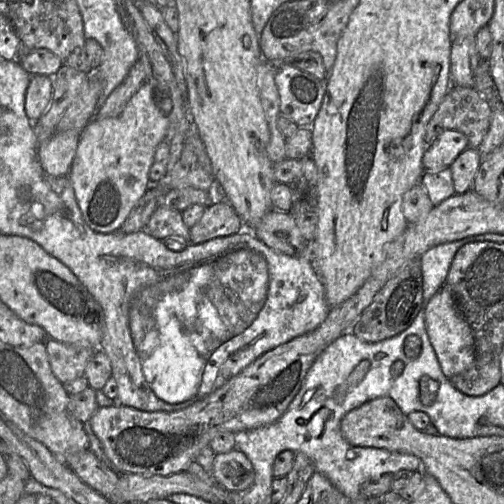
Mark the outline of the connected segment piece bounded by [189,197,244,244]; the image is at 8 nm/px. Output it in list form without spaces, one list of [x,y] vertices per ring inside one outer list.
[[[216,197],[206,207],[201,219],[189,229],[189,243],[203,243],[243,230],[243,222],[223,198]]]

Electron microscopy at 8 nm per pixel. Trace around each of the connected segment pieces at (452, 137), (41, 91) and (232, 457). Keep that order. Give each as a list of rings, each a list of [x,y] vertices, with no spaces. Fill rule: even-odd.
[[[445,130],[428,145],[422,164],[425,172],[436,173],[449,168],[468,147],[467,137],[457,130]]]
[[[31,75],[25,95],[25,112],[33,122],[41,118],[52,102],[53,76]]]
[[[237,448],[215,455],[211,475],[215,483],[227,491],[247,490],[255,480],[252,463]]]

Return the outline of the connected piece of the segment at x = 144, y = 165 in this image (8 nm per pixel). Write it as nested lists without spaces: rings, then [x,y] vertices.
[[[150,80],[144,82],[117,117],[93,118],[81,131],[68,178],[74,188],[76,201],[85,223],[96,232],[120,231],[132,209],[151,185],[149,170],[154,161],[157,146],[168,138],[169,123],[168,117],[154,97],[155,91],[155,83]]]

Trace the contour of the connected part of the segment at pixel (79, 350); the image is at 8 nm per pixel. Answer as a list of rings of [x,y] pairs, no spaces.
[[[51,338],[45,340],[51,370],[61,383],[72,381],[84,376],[85,368],[94,349],[56,341]]]

